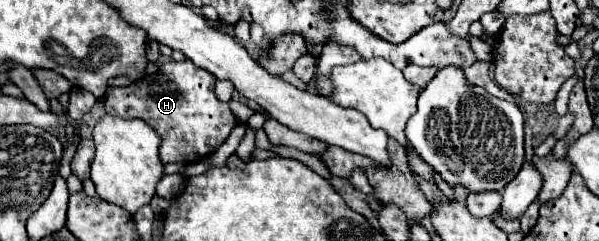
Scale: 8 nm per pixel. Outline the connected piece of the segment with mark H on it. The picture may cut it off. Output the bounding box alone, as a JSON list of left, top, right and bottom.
[105,60,237,164]

